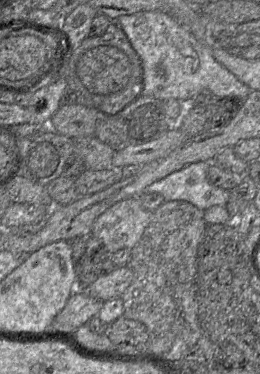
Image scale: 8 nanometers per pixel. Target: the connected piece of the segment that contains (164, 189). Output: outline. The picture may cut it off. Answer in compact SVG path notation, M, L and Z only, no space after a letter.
M212 162L189 164L152 183L144 189L144 193L158 194L165 202L188 202L203 211L215 205L226 205L230 191L209 181L208 170L211 164Z

